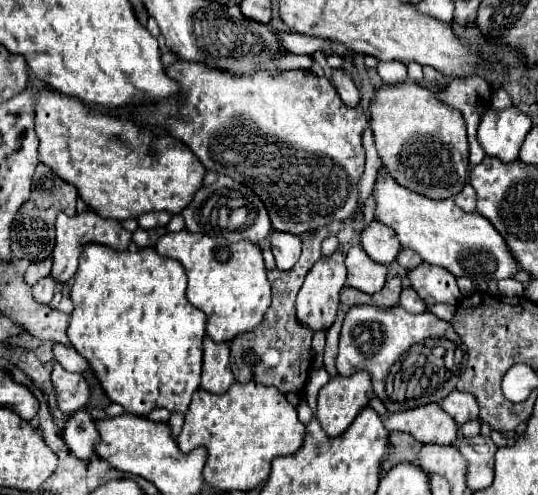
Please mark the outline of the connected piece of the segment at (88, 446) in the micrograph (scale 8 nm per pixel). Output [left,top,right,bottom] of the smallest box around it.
[65,410,99,460]

